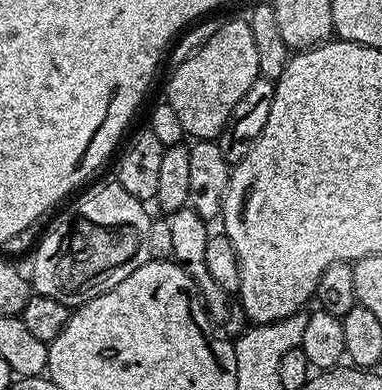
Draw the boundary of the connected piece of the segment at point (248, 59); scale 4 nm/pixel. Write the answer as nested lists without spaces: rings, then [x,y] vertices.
[[[246,18],[231,19],[221,22],[220,28],[209,41],[193,53],[183,64],[176,66],[171,72],[171,80],[167,83],[167,95],[165,101],[177,113],[177,121],[181,121],[184,136],[195,141],[215,141],[225,129],[237,101],[245,97],[249,85],[260,78],[257,65],[257,44],[253,41],[253,29]]]

